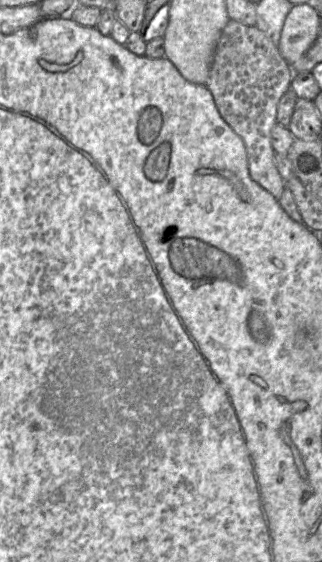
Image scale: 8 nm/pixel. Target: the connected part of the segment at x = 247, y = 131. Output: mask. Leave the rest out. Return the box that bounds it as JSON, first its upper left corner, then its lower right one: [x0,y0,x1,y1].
[206,19,293,200]

